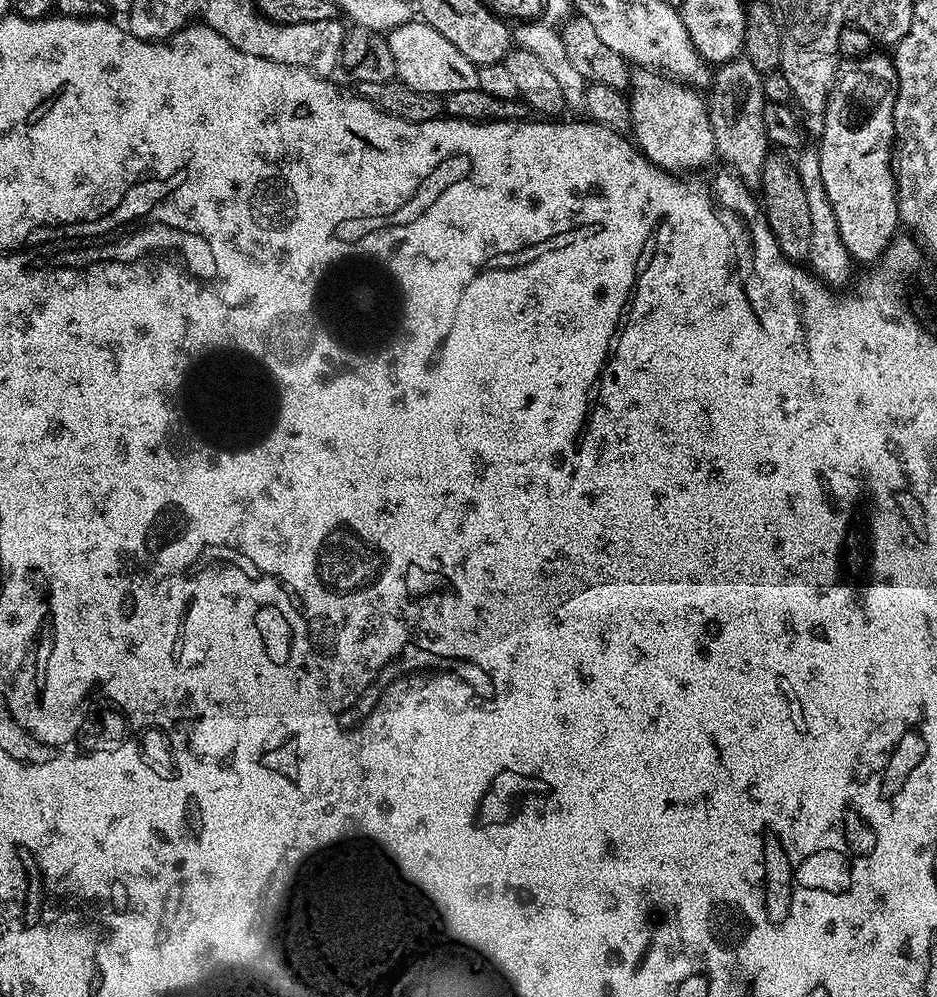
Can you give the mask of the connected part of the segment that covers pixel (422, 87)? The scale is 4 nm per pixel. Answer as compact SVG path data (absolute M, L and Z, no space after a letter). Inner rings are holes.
M413 18L408 20L402 26L398 26L393 32L387 33L388 45L390 46L390 55L394 57L394 70L396 71L396 80L401 84L410 86L410 90L418 90L419 92L425 92L431 96L446 97L450 94L454 94L458 90L474 90L478 88L478 74L476 73L477 65L470 62L470 58L466 58L466 54L462 54L462 50L458 50L458 46L453 46L447 38L442 38L442 34L438 34L438 30L434 30L434 26L424 23L423 19Z

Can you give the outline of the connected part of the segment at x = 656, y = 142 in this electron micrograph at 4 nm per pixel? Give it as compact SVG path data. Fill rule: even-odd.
M636 70L630 76L630 118L631 135L637 148L652 164L658 165L663 172L673 174L692 174L695 168L708 164L717 155L714 130L710 126L708 105L703 95L699 96L695 87L679 83L656 70Z

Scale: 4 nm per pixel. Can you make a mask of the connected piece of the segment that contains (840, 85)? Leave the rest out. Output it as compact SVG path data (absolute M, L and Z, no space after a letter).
M879 51L839 61L836 77L822 113L824 125L820 128L820 144L818 143L822 186L826 186L826 198L830 206L834 206L834 218L838 218L838 234L853 261L860 263L861 260L864 264L873 263L872 265L883 257L885 248L897 235L900 224L894 171L896 65L891 55L883 56Z

